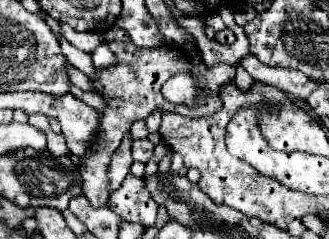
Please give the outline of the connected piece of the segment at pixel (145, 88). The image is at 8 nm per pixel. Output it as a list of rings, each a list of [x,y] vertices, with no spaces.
[[[110,28],[106,34],[108,46],[112,48],[112,52],[116,54],[116,64],[106,68],[106,70],[96,70],[96,82],[94,82],[94,90],[104,94],[108,100],[108,108],[102,112],[102,120],[100,120],[100,132],[96,136],[98,146],[94,148],[94,152],[88,156],[88,160],[82,160],[82,180],[84,180],[84,196],[90,200],[92,206],[104,206],[108,202],[108,174],[106,168],[110,164],[110,156],[112,152],[120,146],[120,140],[128,134],[132,122],[136,120],[144,120],[148,118],[152,112],[156,110],[164,110],[164,112],[178,112],[182,116],[188,118],[208,117],[219,111],[222,102],[204,102],[196,108],[188,108],[183,104],[170,104],[160,88],[162,84],[176,72],[180,70],[190,70],[196,68],[202,74],[206,74],[206,78],[202,80],[202,84],[206,84],[212,95],[218,93],[220,87],[235,78],[235,68],[229,64],[214,64],[214,66],[206,66],[204,62],[198,62],[198,66],[194,62],[190,62],[186,56],[180,54],[180,50],[164,44],[158,48],[138,48],[132,44],[130,36],[120,30],[120,28]]]

